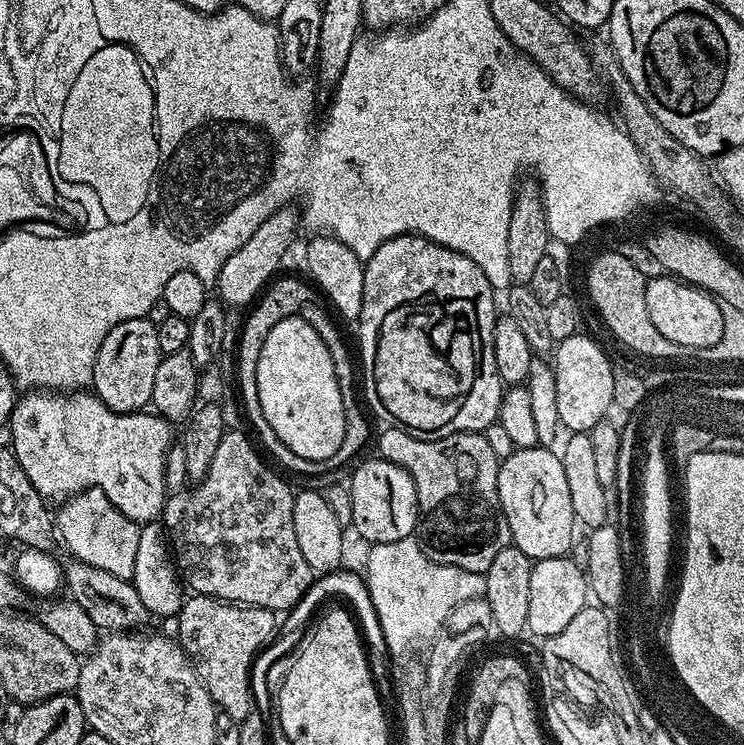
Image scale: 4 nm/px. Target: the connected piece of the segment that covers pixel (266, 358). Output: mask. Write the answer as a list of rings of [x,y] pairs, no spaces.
[[[300,314],[282,318],[282,322],[266,334],[262,354],[258,354],[256,381],[266,421],[294,454],[324,460],[338,451],[344,434],[342,394],[330,350],[326,350],[322,338],[318,338],[311,319]]]

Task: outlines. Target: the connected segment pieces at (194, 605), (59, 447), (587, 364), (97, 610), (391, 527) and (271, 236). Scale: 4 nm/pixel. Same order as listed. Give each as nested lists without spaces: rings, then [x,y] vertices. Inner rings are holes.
[[[192,594],[185,599],[180,607],[180,636],[178,643],[192,661],[200,681],[206,686],[210,698],[215,702],[219,711],[230,714],[237,722],[246,718],[254,710],[252,703],[252,664],[258,653],[277,635],[277,613],[265,608],[250,608],[242,604],[234,604],[227,600],[217,600],[214,596]]]
[[[28,390],[17,399],[10,421],[11,428],[12,453],[18,458],[22,470],[26,470],[26,478],[34,482],[34,490],[38,490],[38,494],[45,500],[63,502],[95,485],[108,495],[108,501],[126,518],[137,522],[152,522],[163,513],[166,493],[169,491],[164,481],[164,471],[168,468],[167,452],[172,444],[173,428],[163,416],[148,410],[115,412],[88,390],[70,393]]]
[[[577,334],[559,341],[555,345],[554,369],[557,378],[557,398],[558,398],[558,418],[561,425],[569,433],[573,432],[586,432],[590,431],[595,424],[605,419],[607,407],[614,401],[614,364],[609,359],[607,353],[604,352],[603,347],[598,343],[595,344],[590,337],[584,336],[585,334]]]
[[[65,555],[63,559],[59,561],[59,566],[66,592],[68,588],[67,595],[86,610],[96,628],[105,633],[130,632],[150,620],[150,613],[146,606],[142,606],[142,598],[138,598],[138,590],[131,580],[123,580],[106,570],[98,570],[98,566],[90,566],[75,556]]]
[[[373,458],[365,464],[355,465],[356,473],[350,479],[352,489],[352,505],[354,514],[352,515],[351,527],[356,528],[356,532],[362,539],[368,540],[369,545],[381,544],[382,542],[398,542],[402,538],[413,535],[418,528],[418,494],[414,486],[414,478],[402,466],[398,466],[389,460]]]
[[[285,206],[278,209],[274,214],[266,218],[254,230],[250,238],[226,262],[220,271],[220,277],[216,279],[215,287],[220,288],[219,299],[223,301],[229,309],[240,308],[251,305],[263,293],[266,285],[281,271],[280,263],[284,260],[284,255],[288,252],[288,247],[292,244],[292,239],[296,236],[296,220],[298,224],[298,212],[295,207]]]

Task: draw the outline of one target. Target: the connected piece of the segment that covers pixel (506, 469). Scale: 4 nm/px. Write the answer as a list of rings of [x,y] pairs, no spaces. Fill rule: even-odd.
[[[537,446],[534,448],[518,448],[510,454],[510,458],[501,460],[498,470],[498,498],[502,502],[502,510],[506,514],[506,522],[510,526],[512,544],[522,550],[533,562],[546,558],[568,556],[574,543],[572,527],[578,521],[570,506],[570,489],[566,487],[566,470],[562,470],[559,455],[551,448]]]

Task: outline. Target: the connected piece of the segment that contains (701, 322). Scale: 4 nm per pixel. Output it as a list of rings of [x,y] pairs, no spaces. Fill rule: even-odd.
[[[668,274],[651,277],[646,286],[646,307],[650,309],[650,322],[662,334],[664,342],[683,350],[686,347],[708,349],[724,339],[722,310],[718,310],[717,297],[702,288],[693,288],[683,280]]]

